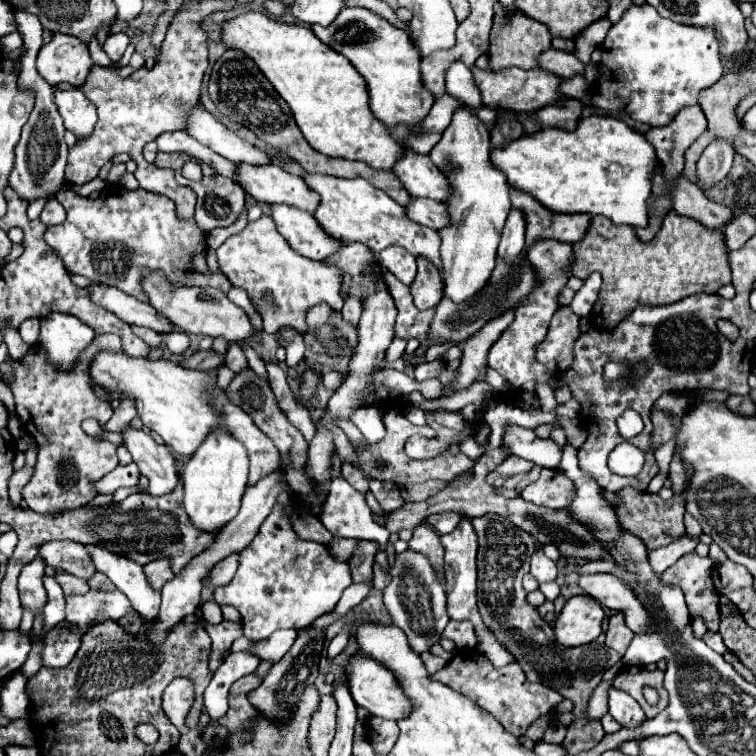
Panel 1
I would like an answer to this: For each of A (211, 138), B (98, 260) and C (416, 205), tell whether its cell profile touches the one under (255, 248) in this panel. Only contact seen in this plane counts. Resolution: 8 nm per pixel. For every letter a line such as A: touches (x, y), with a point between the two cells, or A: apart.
A: apart
B: touches (227, 278)
C: apart

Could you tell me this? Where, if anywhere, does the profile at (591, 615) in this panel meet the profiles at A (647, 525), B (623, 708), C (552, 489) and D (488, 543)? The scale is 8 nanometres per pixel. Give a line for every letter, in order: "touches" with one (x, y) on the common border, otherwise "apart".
A: apart
B: apart
C: apart
D: touches (567, 647)

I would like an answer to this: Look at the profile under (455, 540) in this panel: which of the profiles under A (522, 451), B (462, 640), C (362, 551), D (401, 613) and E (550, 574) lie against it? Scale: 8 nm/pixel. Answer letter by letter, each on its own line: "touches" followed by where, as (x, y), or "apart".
A: apart
B: touches (463, 620)
C: apart
D: touches (446, 601)
E: apart

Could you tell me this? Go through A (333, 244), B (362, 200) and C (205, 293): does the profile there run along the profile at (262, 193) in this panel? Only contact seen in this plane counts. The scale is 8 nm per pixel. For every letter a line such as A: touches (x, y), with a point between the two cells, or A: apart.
A: touches (293, 207)
B: touches (315, 192)
C: apart

